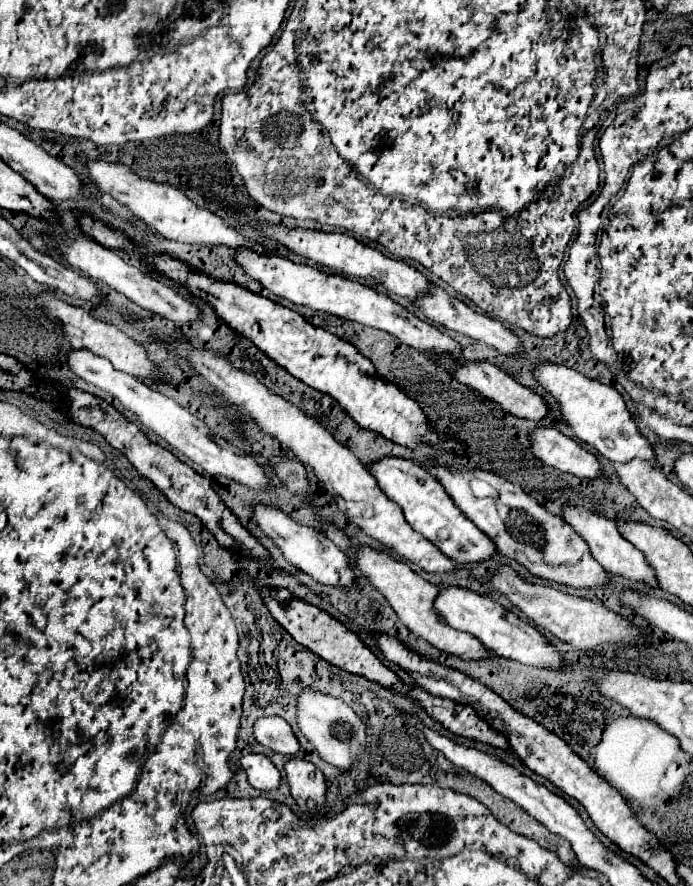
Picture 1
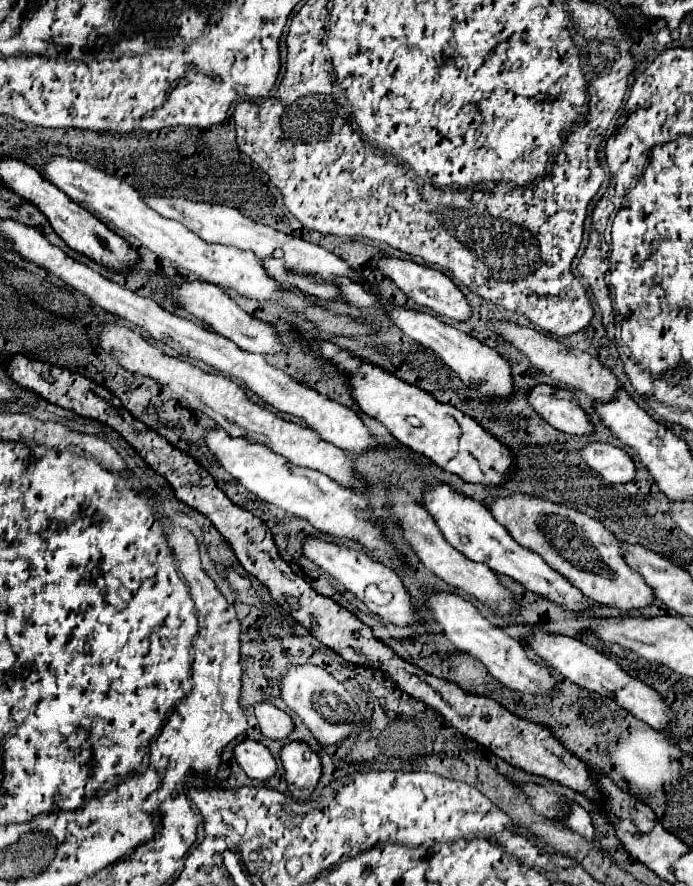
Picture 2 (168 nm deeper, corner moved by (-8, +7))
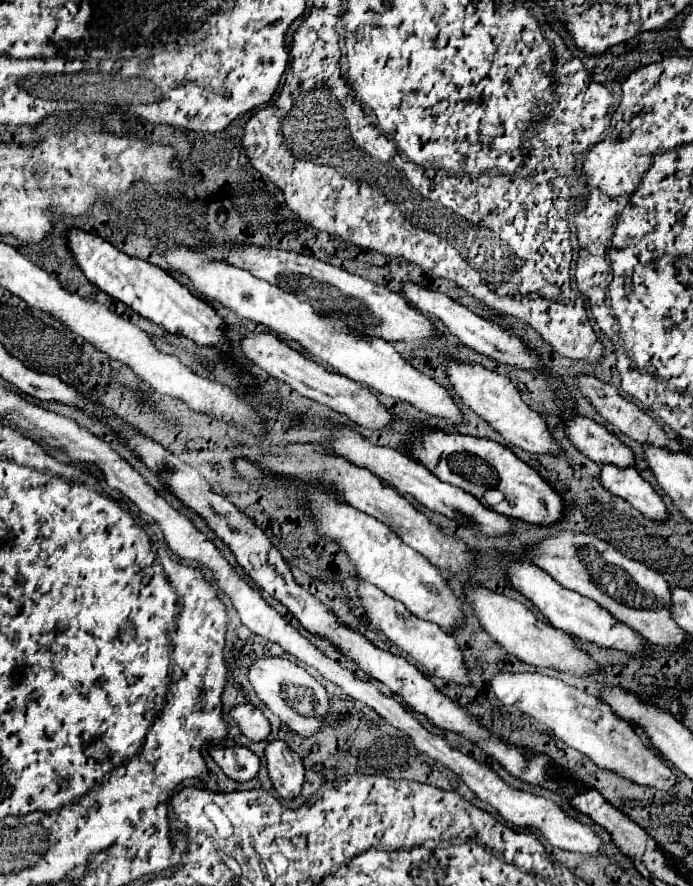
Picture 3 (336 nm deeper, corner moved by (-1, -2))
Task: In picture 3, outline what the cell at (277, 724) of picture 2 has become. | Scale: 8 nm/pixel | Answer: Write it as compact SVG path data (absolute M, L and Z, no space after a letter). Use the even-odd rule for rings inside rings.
M239 704L231 710L231 716L237 720L241 732L251 740L251 742L261 742L267 740L271 734L271 724L265 718L265 714L255 708L253 704Z

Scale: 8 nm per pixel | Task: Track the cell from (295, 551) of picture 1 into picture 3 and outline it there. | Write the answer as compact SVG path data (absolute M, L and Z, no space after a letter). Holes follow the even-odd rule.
M357 580L357 594L359 594L359 600L365 608L365 614L371 622L371 626L381 630L401 652L407 652L415 662L419 662L427 670L429 676L447 678L447 680L457 682L457 684L469 684L467 668L463 664L463 654L461 654L461 650L451 634L443 632L433 622L417 618L401 602L395 602L383 590L369 584L367 580Z

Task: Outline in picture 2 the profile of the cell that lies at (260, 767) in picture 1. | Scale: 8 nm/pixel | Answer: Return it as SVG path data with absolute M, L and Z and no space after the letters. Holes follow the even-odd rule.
M250 739L240 741L234 747L234 757L236 757L238 765L242 767L242 771L252 779L266 781L266 779L274 777L274 773L276 773L276 761L274 761L272 753L258 741L250 741Z

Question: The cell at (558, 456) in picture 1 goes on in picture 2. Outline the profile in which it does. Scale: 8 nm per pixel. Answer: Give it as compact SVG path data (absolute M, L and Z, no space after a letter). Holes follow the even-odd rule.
M588 443L580 453L588 467L598 471L608 483L630 483L636 479L632 457L614 445Z

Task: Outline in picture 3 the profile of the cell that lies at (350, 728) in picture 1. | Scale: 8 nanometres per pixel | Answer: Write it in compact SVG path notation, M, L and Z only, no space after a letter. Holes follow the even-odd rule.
M267 656L249 668L249 682L267 708L301 738L311 738L323 728L323 714L329 708L329 696L327 690L305 668L285 658Z

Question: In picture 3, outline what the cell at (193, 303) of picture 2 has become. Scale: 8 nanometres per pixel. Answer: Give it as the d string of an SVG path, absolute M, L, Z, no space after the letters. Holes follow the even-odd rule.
M247 332L241 338L241 350L255 366L263 368L273 378L283 380L293 390L297 390L301 396L311 398L319 404L325 404L325 406L329 406L329 408L333 408L341 414L347 414L353 422L357 422L361 426L379 430L379 428L387 426L387 422L391 420L391 414L385 410L385 406L381 406L377 402L377 398L363 384L357 384L351 378L345 378L343 374L329 372L325 366L321 366L321 364L305 358L301 352L289 348L285 342L281 342L271 332Z

